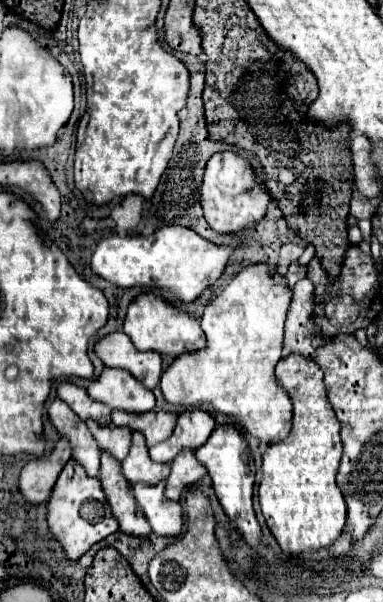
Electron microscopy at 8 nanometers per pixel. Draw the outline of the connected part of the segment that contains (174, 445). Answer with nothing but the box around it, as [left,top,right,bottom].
[150,408,216,464]

